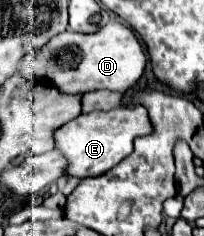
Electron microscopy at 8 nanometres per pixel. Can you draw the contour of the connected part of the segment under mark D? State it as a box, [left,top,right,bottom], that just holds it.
[20,19,146,93]

